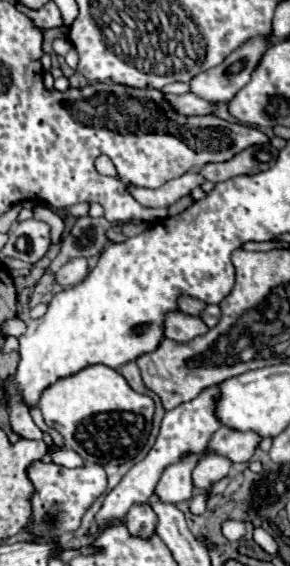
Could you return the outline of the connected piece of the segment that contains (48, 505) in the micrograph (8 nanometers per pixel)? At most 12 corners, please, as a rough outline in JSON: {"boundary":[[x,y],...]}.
{"boundary":[[34,462],[28,528],[60,538],[106,490],[98,464]]}

